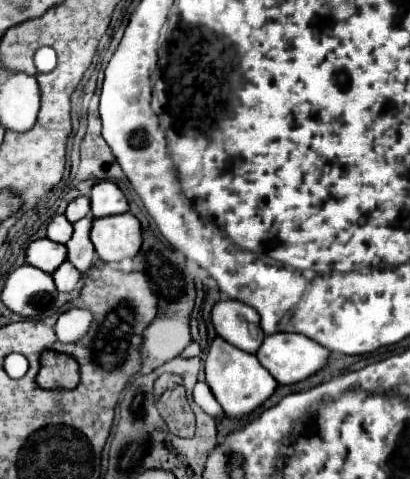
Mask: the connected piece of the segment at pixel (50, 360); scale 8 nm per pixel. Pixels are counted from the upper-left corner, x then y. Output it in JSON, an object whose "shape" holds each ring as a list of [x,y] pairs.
{"shape":[[[44,350],[40,356],[40,372],[36,376],[36,382],[44,390],[72,390],[78,384],[78,364],[68,354]]]}

